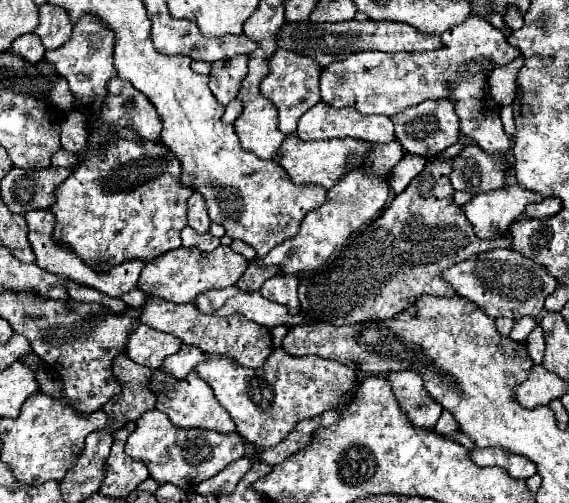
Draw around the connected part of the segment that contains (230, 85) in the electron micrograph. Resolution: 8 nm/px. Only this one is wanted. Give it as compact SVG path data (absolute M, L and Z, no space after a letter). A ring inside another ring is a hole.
M246 55L212 63L210 89L212 89L214 97L222 105L228 105L238 95L240 81L246 77L246 73L248 73L248 57Z

